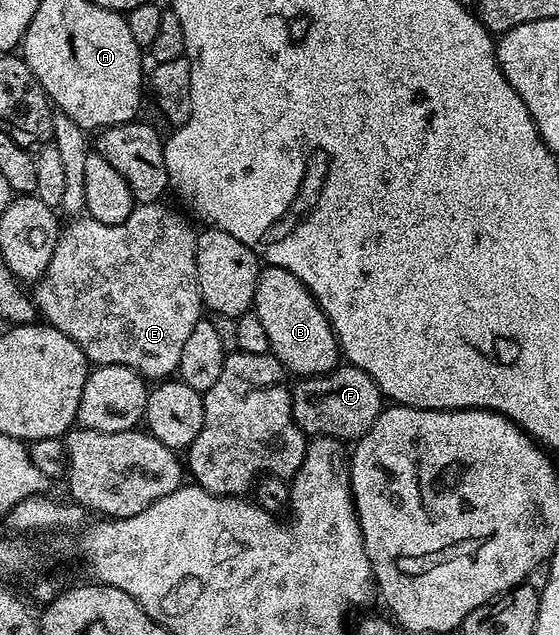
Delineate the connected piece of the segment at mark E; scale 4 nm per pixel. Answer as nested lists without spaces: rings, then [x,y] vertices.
[[[165,202],[137,204],[131,215],[118,224],[104,224],[85,214],[80,218],[72,219],[67,228],[62,227],[60,229],[57,245],[51,254],[51,262],[47,262],[47,270],[41,275],[41,279],[36,281],[34,288],[37,289],[32,289],[31,296],[36,303],[38,313],[44,317],[52,328],[57,328],[63,334],[67,334],[67,338],[75,341],[83,350],[83,354],[89,359],[90,365],[118,364],[119,366],[127,366],[144,376],[146,381],[149,382],[160,382],[176,373],[179,358],[183,354],[183,345],[187,343],[187,337],[191,335],[191,330],[195,330],[195,326],[203,318],[201,291],[197,281],[198,233],[193,232],[192,226],[188,224],[190,221],[180,211],[178,212],[172,212],[165,205]]]

